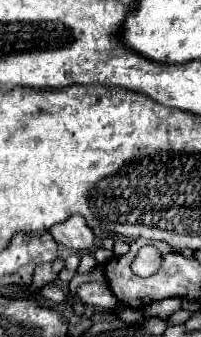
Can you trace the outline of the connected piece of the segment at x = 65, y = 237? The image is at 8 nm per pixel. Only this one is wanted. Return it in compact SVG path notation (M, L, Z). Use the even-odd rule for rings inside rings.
M71 216L65 222L51 226L49 234L55 238L55 242L75 250L91 250L95 246L95 236L87 228L83 216Z

